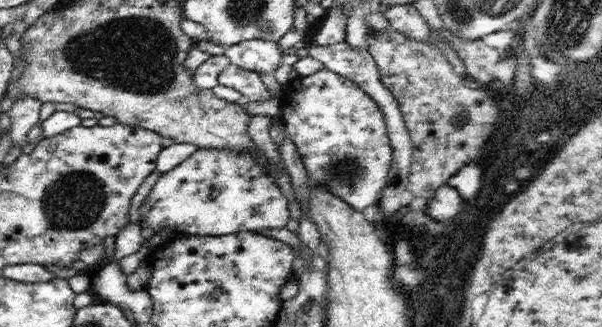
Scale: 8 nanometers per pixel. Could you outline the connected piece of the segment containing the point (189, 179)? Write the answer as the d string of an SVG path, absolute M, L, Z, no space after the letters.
M196 150L187 161L167 173L160 174L159 181L141 207L141 218L144 217L154 231L171 225L179 230L179 234L225 237L239 232L286 227L291 221L288 210L287 197L273 183L271 176L263 175L263 170L255 164L255 160L247 159L247 156L237 152Z

